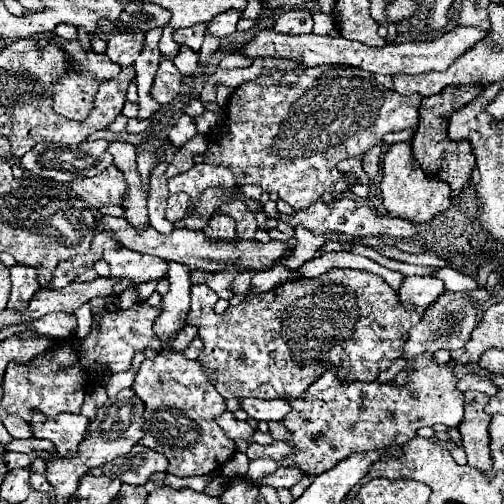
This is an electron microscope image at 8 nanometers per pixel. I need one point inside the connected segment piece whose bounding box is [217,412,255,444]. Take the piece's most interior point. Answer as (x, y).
(236, 430)

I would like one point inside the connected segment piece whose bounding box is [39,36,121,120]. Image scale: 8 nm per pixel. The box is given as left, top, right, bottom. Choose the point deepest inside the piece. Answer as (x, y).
(73, 98)

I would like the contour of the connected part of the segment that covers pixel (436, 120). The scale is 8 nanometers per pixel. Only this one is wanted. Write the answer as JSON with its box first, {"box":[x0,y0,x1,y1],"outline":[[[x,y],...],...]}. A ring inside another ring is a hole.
{"box":[411,86,483,198],"outline":[[[447,86],[443,92],[423,98],[419,106],[419,124],[417,132],[411,140],[413,146],[413,156],[421,164],[425,174],[431,174],[443,182],[449,184],[451,188],[451,198],[459,196],[459,192],[465,188],[465,184],[471,178],[471,172],[475,168],[475,156],[467,140],[461,142],[451,142],[447,136],[447,126],[451,120],[451,114],[457,112],[459,108],[465,108],[469,102],[473,102],[479,94],[483,92],[481,86]]]}

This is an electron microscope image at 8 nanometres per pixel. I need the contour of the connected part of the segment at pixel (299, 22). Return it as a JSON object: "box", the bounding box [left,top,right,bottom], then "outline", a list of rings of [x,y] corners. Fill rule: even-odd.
{"box":[272,10,313,35],"outline":[[[289,10],[283,12],[275,26],[272,28],[275,32],[287,35],[309,34],[313,31],[313,18],[309,10]]]}

